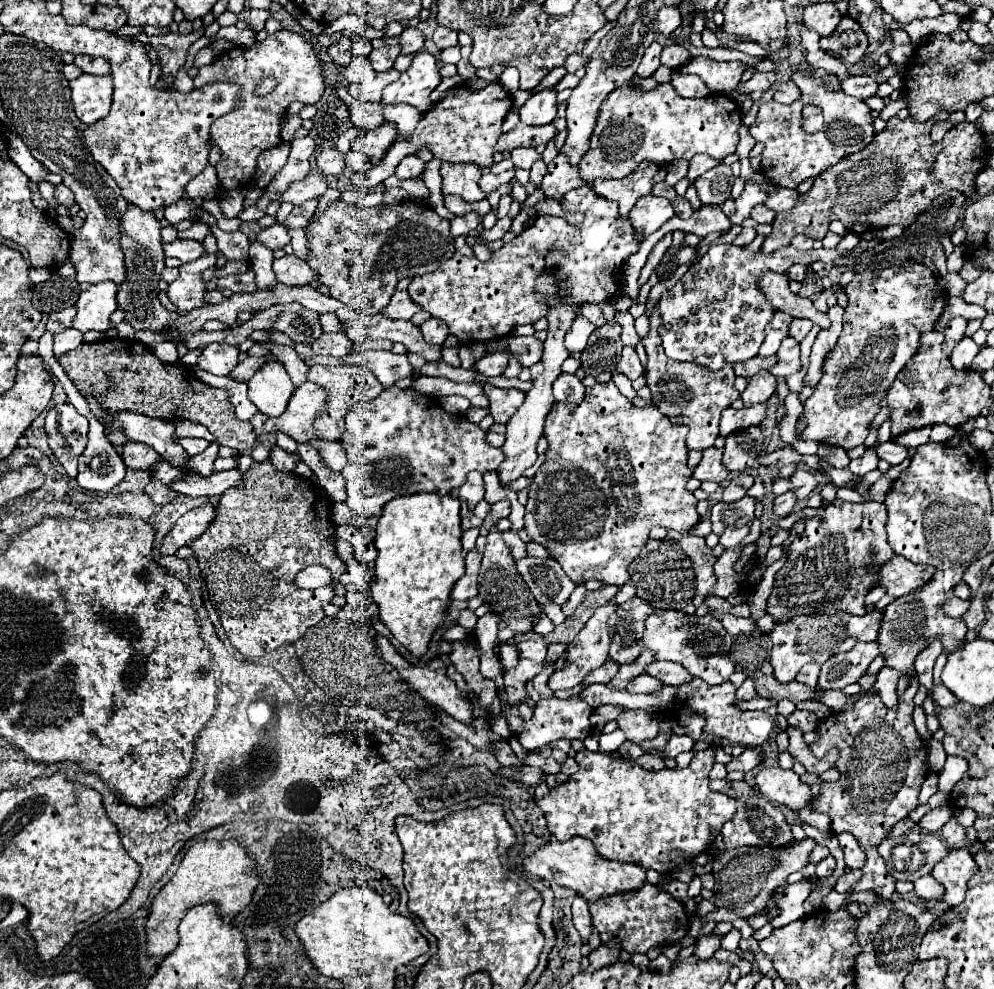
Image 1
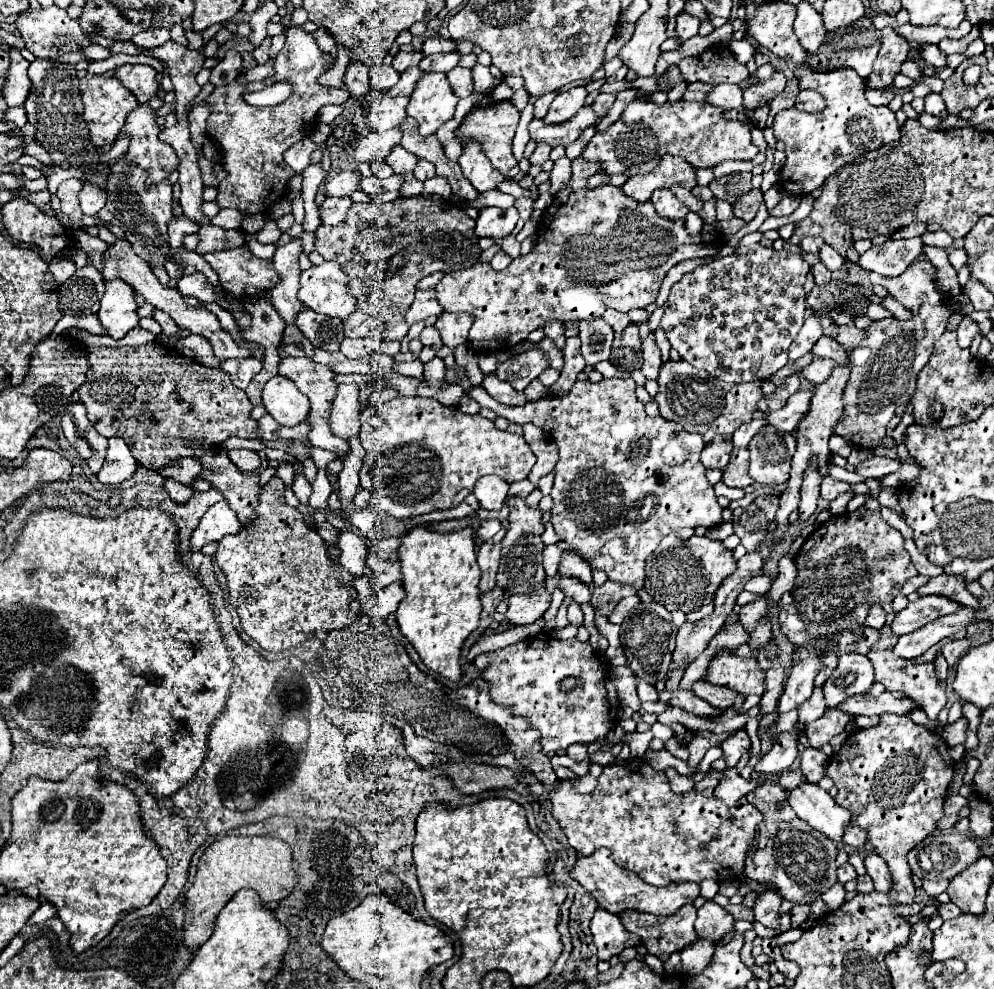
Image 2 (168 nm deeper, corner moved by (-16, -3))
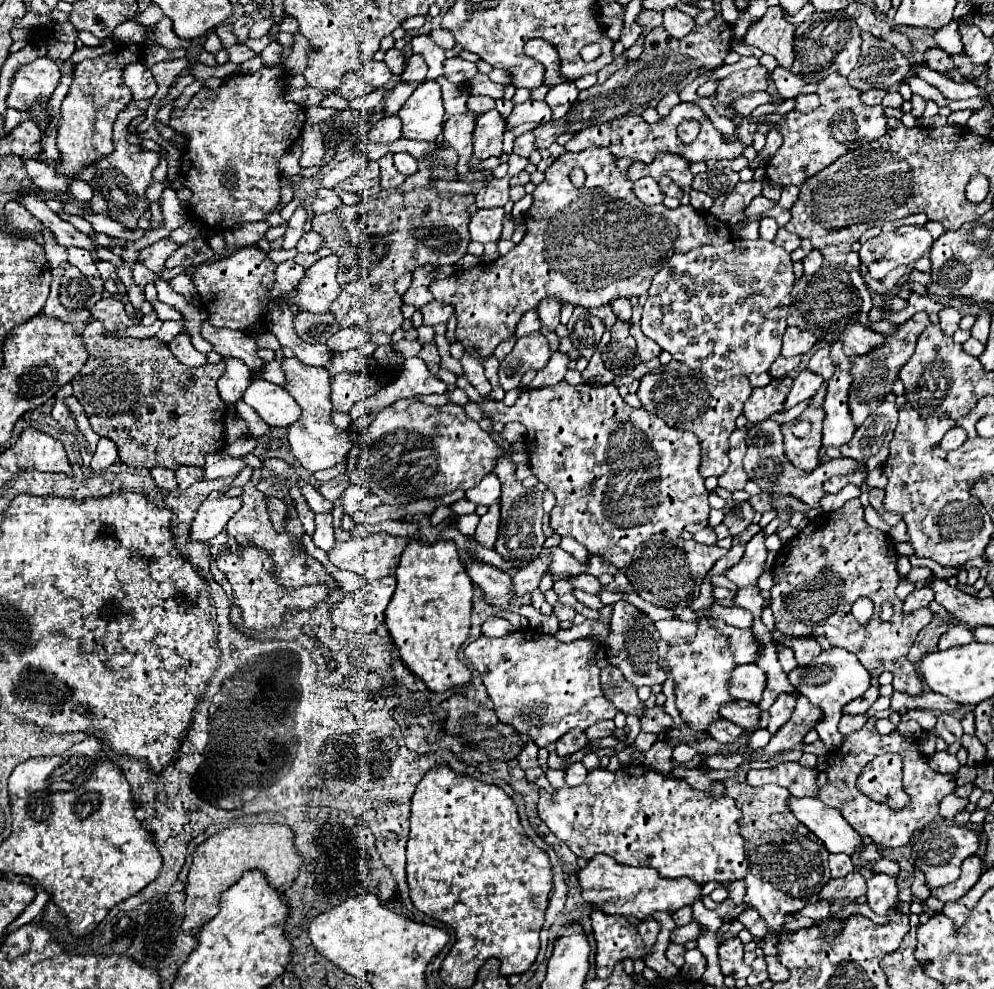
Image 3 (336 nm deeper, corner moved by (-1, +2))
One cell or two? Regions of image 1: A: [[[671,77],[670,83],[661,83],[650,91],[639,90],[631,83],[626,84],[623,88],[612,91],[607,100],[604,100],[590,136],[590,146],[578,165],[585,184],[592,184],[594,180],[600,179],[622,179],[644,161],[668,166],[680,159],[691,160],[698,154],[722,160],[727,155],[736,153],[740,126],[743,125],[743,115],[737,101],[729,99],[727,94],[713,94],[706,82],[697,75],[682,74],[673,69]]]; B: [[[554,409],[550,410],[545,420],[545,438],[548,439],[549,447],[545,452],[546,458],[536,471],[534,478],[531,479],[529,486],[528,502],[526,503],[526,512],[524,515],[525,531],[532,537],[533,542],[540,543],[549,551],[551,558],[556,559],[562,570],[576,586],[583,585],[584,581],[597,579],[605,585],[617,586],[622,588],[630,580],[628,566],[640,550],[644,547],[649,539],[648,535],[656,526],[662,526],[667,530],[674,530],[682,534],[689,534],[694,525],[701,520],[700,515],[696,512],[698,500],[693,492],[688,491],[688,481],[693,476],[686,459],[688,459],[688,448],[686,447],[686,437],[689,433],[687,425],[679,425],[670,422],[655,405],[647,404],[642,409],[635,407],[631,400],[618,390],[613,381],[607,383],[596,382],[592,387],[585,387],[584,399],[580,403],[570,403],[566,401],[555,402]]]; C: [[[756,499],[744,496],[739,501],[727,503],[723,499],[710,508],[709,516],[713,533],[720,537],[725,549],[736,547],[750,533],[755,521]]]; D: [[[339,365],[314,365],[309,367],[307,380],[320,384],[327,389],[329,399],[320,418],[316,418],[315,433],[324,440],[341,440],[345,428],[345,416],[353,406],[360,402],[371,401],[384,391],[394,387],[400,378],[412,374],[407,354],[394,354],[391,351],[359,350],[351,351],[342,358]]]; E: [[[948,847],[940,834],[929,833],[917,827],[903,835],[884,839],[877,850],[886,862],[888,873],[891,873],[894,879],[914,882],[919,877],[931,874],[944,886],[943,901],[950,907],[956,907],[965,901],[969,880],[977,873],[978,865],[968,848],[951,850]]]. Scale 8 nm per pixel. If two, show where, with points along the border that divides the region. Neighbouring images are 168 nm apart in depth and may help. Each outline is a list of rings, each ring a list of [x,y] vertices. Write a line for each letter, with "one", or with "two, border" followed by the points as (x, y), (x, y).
A: two, border (671, 82), (672, 87), (681, 96), (687, 98), (702, 98), (712, 93)
B: one
C: one
D: two, border (343, 364), (357, 363), (365, 365), (384, 388)
E: two, border (950, 849), (947, 855), (933, 867), (930, 871), (931, 873)

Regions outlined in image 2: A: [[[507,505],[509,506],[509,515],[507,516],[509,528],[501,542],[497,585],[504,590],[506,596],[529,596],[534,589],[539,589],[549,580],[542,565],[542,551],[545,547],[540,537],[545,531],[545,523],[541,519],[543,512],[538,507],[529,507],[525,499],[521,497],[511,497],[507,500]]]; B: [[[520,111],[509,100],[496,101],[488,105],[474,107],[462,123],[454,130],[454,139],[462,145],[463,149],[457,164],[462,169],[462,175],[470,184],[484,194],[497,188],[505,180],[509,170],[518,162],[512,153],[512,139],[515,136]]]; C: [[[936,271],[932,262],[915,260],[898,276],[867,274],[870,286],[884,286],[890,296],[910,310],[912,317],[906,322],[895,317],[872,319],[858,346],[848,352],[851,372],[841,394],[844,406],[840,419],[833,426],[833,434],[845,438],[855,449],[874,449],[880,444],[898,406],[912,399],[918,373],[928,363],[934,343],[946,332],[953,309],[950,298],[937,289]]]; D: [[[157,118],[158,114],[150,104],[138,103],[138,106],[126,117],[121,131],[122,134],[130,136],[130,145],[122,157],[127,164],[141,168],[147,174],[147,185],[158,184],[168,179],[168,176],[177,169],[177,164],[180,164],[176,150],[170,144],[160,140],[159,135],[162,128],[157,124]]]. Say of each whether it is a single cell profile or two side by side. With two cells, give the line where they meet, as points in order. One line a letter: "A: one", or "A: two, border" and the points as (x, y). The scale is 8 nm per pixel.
A: one
B: two, border (463, 147), (469, 141), (474, 140), (489, 159), (491, 165), (504, 176)
C: one
D: one

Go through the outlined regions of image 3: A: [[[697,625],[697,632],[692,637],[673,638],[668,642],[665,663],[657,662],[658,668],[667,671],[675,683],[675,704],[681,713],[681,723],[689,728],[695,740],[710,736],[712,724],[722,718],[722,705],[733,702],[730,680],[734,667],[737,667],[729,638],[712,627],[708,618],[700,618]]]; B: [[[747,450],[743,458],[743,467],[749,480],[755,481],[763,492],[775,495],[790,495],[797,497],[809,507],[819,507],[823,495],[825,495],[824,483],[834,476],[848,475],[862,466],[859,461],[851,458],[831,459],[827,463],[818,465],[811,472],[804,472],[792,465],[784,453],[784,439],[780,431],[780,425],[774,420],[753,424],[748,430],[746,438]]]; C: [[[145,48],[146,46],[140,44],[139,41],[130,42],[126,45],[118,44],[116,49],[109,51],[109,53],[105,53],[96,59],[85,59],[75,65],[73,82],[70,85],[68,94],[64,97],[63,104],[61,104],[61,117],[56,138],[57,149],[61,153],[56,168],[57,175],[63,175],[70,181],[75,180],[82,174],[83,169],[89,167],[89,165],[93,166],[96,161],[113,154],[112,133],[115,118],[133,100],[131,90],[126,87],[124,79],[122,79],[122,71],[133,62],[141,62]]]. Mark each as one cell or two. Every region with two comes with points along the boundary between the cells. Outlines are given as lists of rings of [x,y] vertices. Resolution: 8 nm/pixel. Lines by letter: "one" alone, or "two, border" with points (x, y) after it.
A: one
B: one
C: one

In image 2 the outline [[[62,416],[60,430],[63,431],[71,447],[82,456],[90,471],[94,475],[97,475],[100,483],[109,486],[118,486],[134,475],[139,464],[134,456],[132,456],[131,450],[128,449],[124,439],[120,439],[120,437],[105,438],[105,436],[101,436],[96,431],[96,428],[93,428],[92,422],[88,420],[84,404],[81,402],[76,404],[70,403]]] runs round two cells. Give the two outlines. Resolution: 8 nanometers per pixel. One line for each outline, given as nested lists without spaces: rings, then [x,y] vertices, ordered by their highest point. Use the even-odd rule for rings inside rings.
[[[81,402],[70,403],[62,416],[60,430],[71,447],[82,456],[90,471],[97,475],[106,456],[107,438],[93,428],[86,407]]]
[[[107,438],[107,452],[97,478],[102,484],[118,486],[131,478],[138,466],[124,439]]]

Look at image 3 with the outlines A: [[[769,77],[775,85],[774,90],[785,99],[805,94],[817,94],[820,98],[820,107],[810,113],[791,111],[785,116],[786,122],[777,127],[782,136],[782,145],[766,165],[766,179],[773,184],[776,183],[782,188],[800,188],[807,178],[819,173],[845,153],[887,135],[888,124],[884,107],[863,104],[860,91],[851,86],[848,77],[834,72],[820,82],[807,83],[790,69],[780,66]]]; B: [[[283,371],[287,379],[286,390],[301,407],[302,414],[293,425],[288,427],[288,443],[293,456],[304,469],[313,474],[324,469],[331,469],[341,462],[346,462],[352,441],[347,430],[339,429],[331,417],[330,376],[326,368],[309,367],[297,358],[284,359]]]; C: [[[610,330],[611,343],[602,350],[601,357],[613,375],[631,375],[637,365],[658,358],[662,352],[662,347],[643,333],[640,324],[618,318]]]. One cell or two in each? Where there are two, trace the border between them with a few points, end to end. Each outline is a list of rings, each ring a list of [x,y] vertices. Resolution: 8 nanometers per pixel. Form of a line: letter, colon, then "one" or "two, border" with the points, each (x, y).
A: one
B: one
C: two, border (631, 324), (629, 334), (636, 344), (637, 354), (642, 361)

